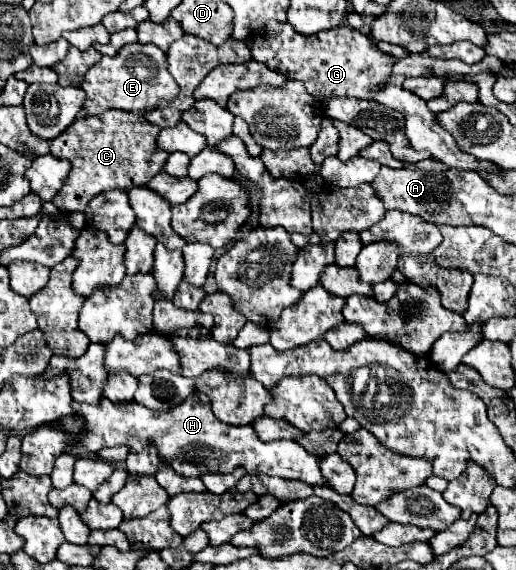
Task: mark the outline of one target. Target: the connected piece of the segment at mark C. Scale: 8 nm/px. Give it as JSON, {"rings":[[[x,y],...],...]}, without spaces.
{"rings":[[[105,111],[103,115],[77,119],[63,135],[51,141],[51,155],[69,159],[71,171],[67,183],[55,195],[53,203],[67,213],[85,211],[87,203],[111,189],[129,189],[143,187],[153,175],[157,175],[165,161],[167,153],[155,147],[159,127],[149,123],[145,117],[137,117],[125,111]]]}

